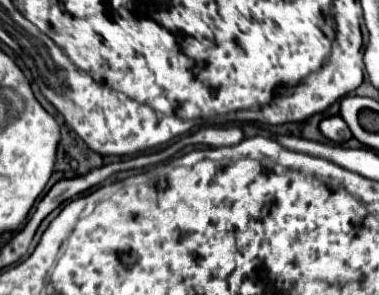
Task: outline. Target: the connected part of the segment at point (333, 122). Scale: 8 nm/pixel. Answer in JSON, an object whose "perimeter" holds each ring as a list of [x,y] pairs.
{"perimeter":[[[340,116],[324,118],[324,120],[320,122],[320,130],[322,130],[322,134],[324,134],[328,140],[332,140],[334,144],[342,144],[342,142],[346,142],[346,140],[352,138],[352,132],[350,132],[348,124],[346,124]]]}

